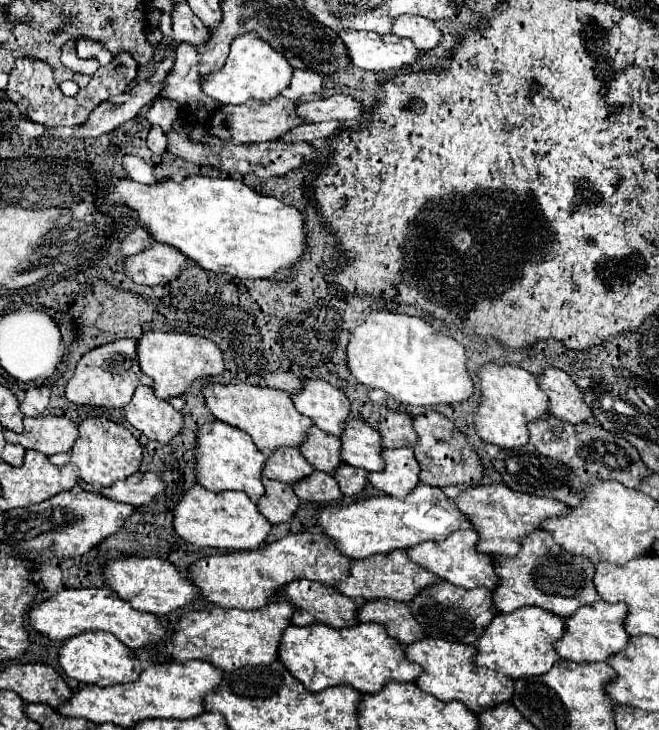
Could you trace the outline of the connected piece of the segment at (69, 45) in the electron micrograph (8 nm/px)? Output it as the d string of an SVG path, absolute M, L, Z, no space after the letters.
M67 41L67 43L61 47L61 63L63 63L65 67L73 69L73 71L79 71L79 73L87 73L87 67L95 71L95 69L99 67L97 61L91 61L91 65L89 65L89 61L79 59L77 53L75 53L75 43L77 43L77 41Z

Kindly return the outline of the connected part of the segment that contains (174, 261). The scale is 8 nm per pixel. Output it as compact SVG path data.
M153 243L147 251L125 259L125 273L141 285L159 285L179 277L191 261L175 247Z

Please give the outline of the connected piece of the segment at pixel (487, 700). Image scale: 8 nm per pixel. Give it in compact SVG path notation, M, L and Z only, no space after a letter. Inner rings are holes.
M427 637L423 641L407 645L405 653L407 653L407 659L411 659L413 663L419 663L423 667L423 675L417 679L419 689L435 695L441 701L453 701L453 699L461 701L467 707L471 707L473 713L487 711L491 707L497 707L499 703L511 701L511 691L515 691L513 689L515 681L511 677L473 663L473 657L477 655L473 645L451 643L445 639Z

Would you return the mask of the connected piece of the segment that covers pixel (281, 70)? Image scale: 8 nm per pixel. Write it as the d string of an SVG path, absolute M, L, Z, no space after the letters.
M247 33L237 37L231 43L231 51L223 69L219 73L207 75L201 85L205 95L209 95L211 99L223 105L229 105L229 103L239 105L239 103L245 103L247 99L267 101L267 99L279 97L281 91L289 87L291 77L293 77L293 67L283 57L283 53L273 49L267 41L259 39L255 33Z

